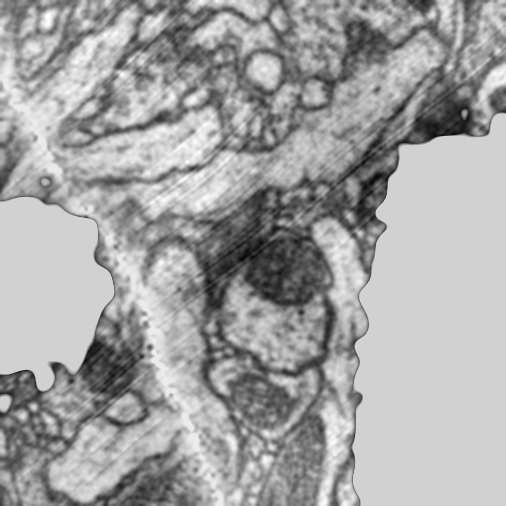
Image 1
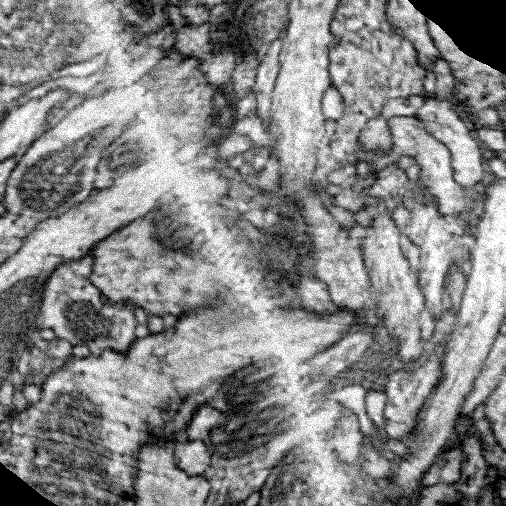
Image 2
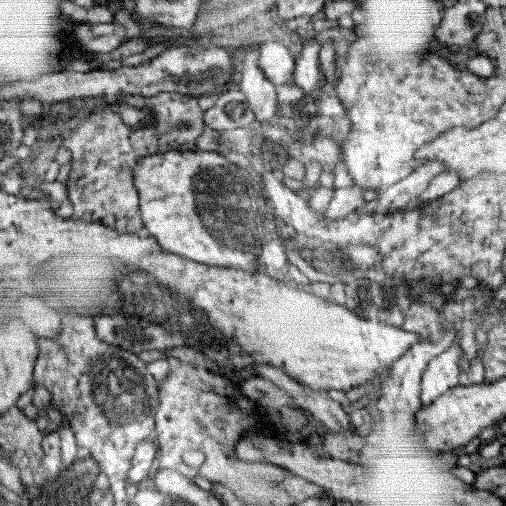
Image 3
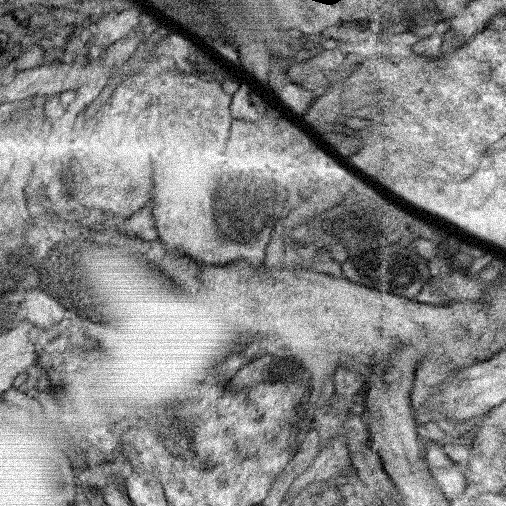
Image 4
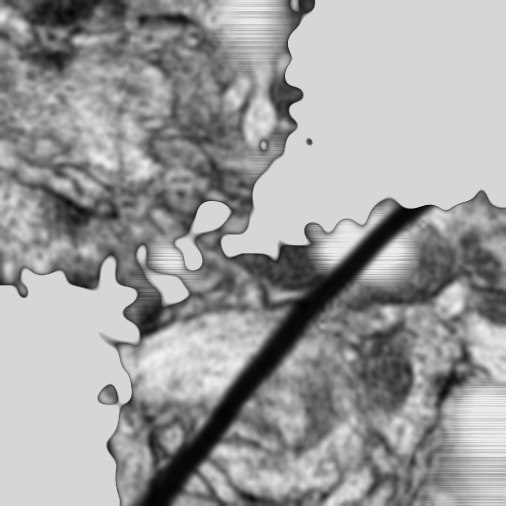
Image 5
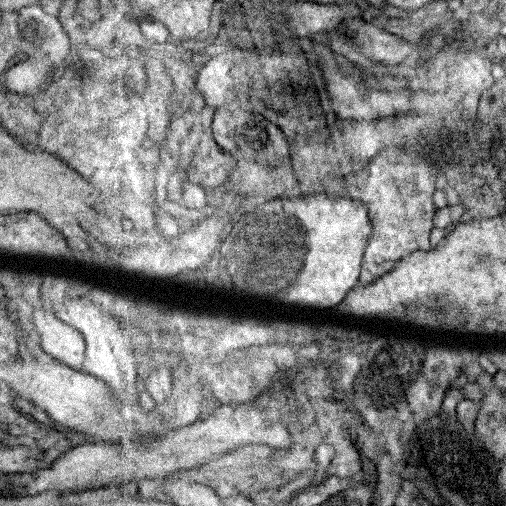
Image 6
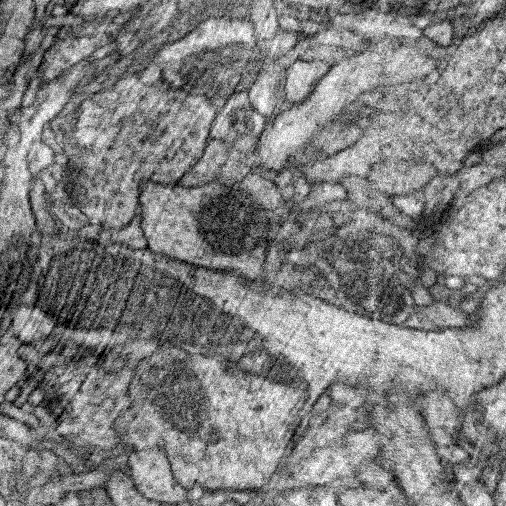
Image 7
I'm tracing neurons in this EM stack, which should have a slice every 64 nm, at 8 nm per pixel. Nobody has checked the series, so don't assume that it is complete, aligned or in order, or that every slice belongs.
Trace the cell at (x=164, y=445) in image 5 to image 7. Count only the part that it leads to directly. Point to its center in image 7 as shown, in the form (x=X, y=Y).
(x=342, y=393)

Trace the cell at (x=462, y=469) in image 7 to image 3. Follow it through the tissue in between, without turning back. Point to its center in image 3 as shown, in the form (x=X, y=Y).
(x=463, y=474)

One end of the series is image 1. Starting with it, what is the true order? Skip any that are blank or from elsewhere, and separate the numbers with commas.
1, 2, 6, 3, 5, 4, 7

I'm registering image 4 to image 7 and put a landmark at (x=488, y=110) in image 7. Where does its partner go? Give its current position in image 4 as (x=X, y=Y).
(x=490, y=117)

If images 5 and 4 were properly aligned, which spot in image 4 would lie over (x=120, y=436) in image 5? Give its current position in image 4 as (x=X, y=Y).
(x=398, y=383)

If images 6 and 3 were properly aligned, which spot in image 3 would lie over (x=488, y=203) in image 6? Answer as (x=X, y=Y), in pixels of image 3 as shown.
(x=14, y=180)

